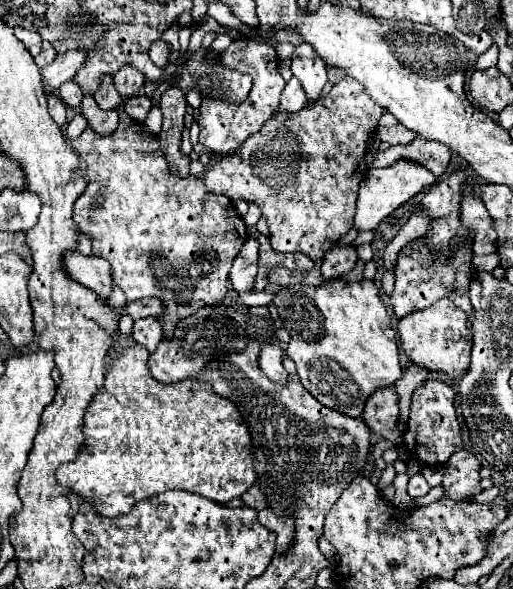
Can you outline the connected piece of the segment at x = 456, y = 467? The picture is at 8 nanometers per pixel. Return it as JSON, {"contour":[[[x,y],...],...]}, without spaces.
{"contour":[[[462,448],[443,465],[445,495],[455,501],[473,499],[482,491],[480,485],[480,462],[474,454]]]}

